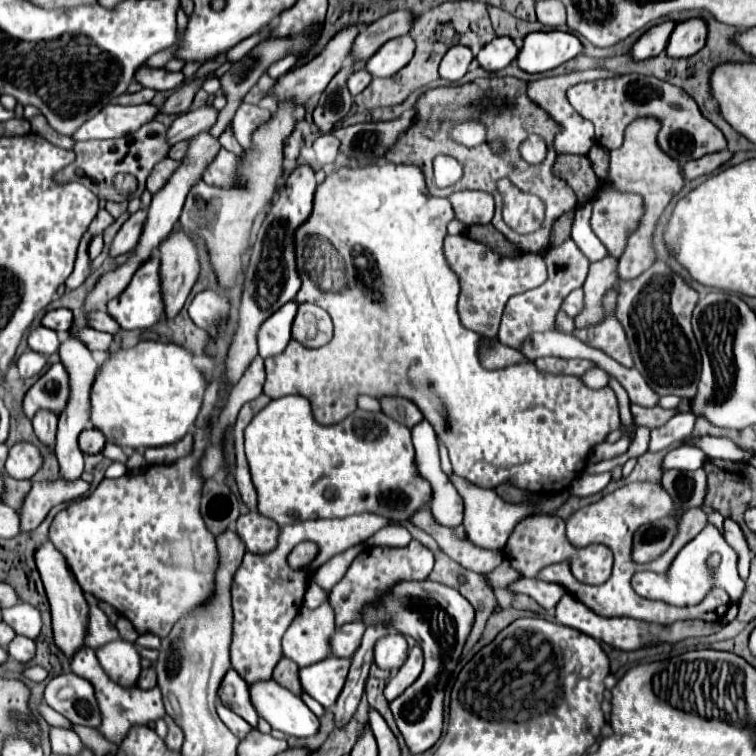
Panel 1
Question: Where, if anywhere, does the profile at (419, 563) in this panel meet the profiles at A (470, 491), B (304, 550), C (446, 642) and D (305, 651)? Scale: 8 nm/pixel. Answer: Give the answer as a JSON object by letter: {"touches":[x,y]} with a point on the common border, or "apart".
{"A":"apart","B":"apart","C":{"touches":[386,594]},"D":{"touches":[333,612]}}

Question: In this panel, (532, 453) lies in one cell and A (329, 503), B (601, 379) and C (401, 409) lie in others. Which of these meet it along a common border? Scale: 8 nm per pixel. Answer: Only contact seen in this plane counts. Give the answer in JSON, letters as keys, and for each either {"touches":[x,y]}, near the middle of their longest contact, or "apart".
{"A":{"touches":[311,411]},"B":{"touches":[590,386]},"C":{"touches":[409,400]}}

